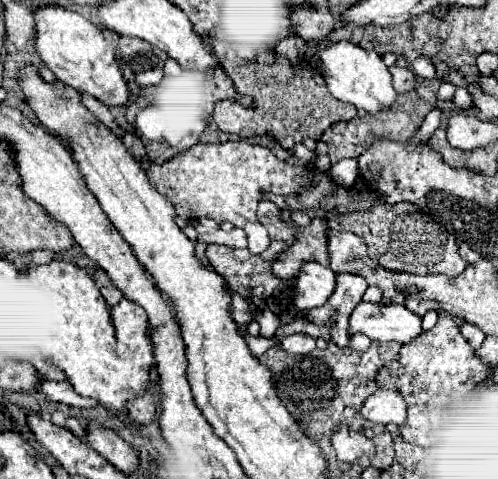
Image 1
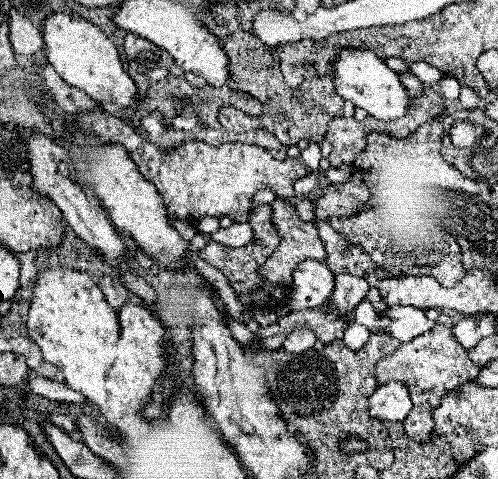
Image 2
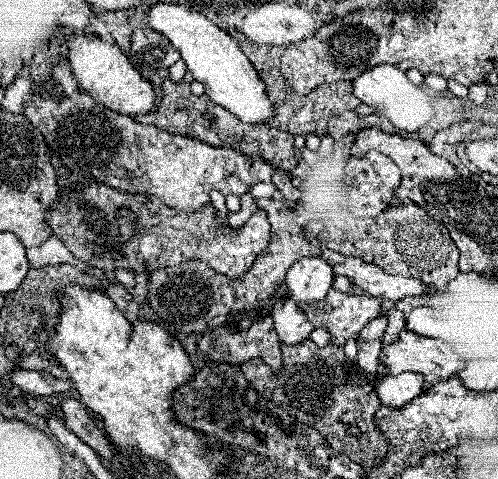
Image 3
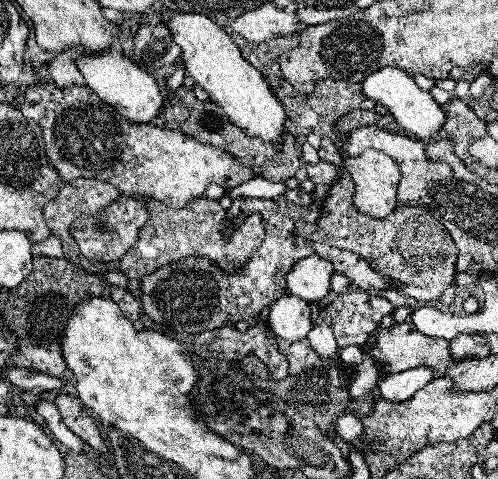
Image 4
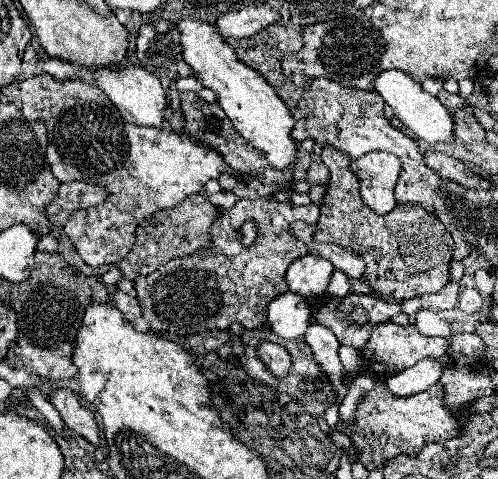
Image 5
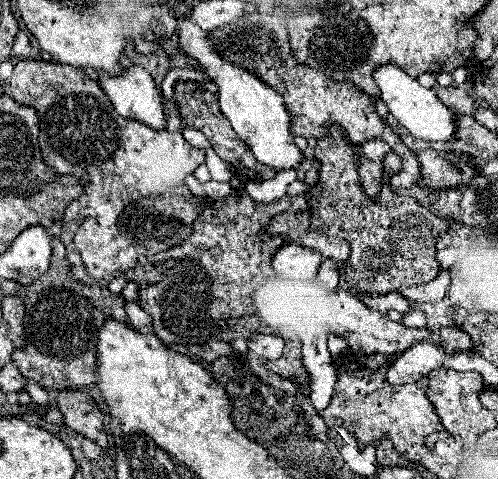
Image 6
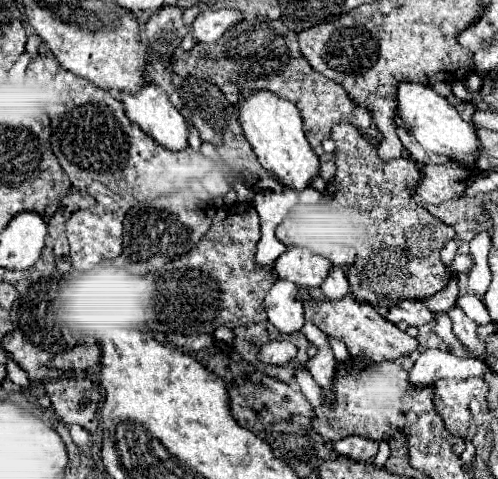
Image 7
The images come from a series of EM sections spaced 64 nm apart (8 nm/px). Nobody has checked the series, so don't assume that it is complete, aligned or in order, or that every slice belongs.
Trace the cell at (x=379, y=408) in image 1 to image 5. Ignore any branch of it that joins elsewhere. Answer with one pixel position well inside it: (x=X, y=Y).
(x=415, y=380)

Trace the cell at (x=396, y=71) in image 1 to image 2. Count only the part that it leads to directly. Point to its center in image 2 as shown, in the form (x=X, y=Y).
(x=411, y=82)

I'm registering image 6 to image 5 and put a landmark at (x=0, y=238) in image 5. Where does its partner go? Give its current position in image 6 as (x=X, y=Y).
(x=10, y=247)

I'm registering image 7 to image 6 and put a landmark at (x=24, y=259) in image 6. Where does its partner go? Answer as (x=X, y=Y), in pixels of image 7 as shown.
(x=14, y=250)

